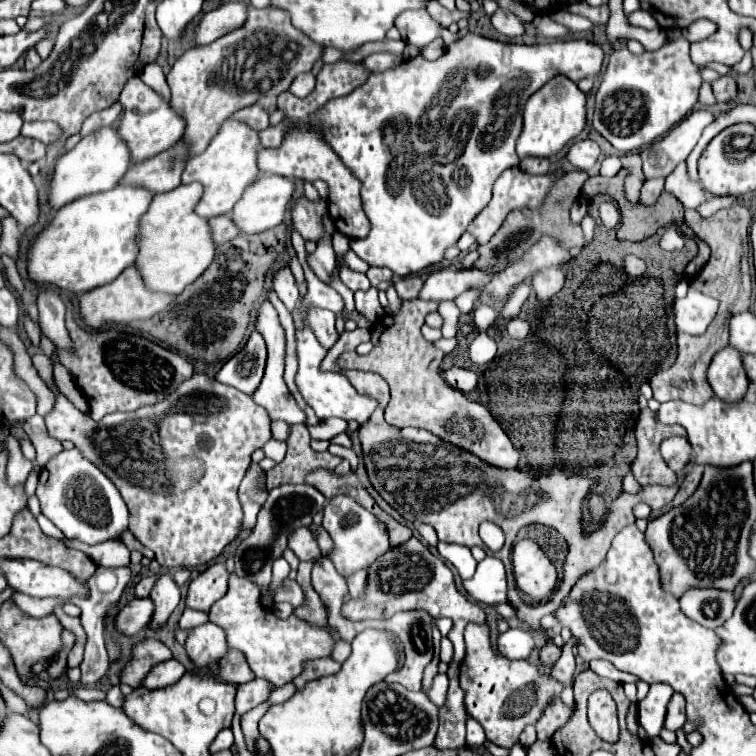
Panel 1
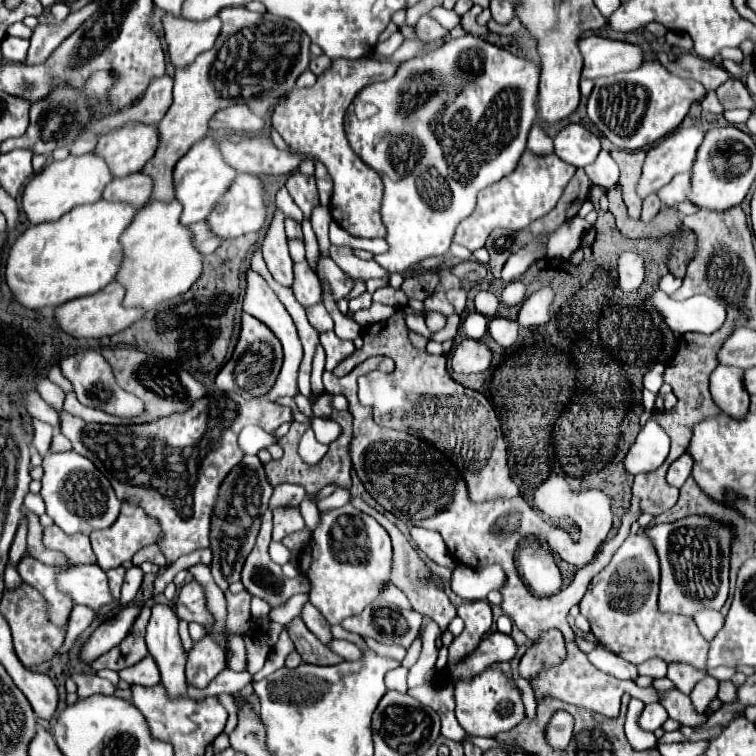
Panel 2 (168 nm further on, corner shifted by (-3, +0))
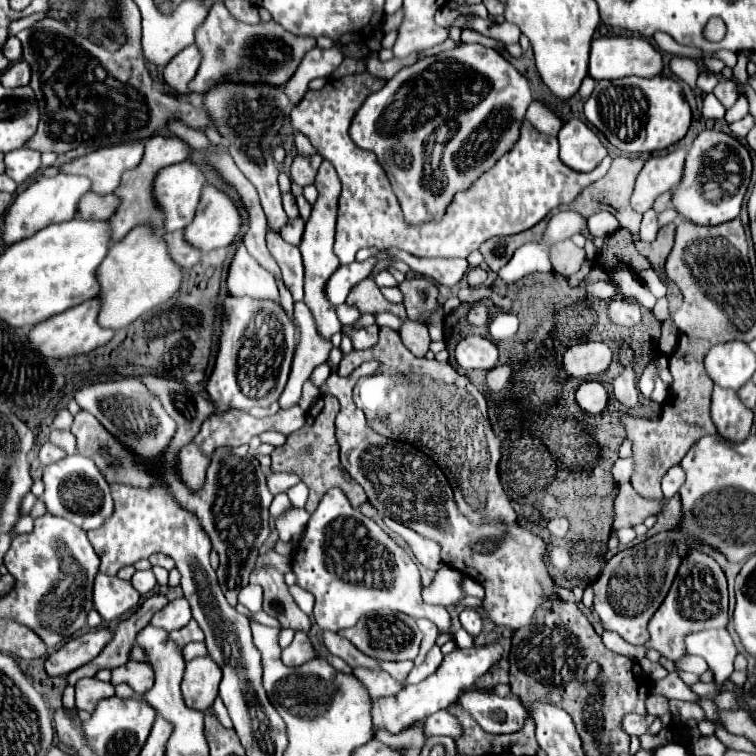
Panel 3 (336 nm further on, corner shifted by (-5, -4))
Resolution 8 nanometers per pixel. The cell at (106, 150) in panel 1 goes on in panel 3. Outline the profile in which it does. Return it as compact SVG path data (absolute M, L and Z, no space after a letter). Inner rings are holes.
M57 173L55 177L41 177L33 185L29 185L25 191L17 195L9 211L5 213L5 223L3 223L3 243L11 245L17 241L23 241L31 235L35 235L39 229L51 225L51 223L63 223L71 221L77 215L77 203L81 195L85 195L91 187L91 181L87 177L79 175L61 175Z

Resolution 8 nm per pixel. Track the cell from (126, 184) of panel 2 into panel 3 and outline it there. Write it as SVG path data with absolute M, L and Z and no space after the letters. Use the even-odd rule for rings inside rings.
M85 193L77 205L77 217L81 219L107 219L117 211L119 199L115 195Z

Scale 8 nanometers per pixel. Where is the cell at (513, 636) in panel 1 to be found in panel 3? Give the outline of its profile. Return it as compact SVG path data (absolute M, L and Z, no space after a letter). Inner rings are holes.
M491 643L485 647L473 647L473 649L455 649L445 657L441 667L427 677L425 681L417 685L405 685L397 695L391 697L375 697L373 699L373 729L385 729L387 733L401 733L403 729L415 725L417 721L427 719L439 709L447 709L451 703L459 699L459 695L469 689L477 677L481 677L489 667L493 667L501 659L501 645Z

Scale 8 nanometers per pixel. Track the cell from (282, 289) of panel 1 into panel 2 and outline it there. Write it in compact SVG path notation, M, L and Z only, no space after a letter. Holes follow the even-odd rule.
M277 211L273 217L271 227L267 229L267 235L263 239L263 259L267 263L267 269L271 271L273 279L285 287L293 287L295 273L293 273L293 259L289 257L287 249L287 235L283 231L283 213Z

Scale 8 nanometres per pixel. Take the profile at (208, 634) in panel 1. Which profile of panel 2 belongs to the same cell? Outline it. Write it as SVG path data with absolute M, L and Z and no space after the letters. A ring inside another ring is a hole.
M205 635L187 653L187 681L195 687L207 687L209 681L225 669L225 651L211 635Z

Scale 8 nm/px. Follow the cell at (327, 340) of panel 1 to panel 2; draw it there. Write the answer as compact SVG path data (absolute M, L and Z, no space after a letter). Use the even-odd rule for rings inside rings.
M307 263L295 265L295 283L293 283L293 293L297 301L307 309L317 303L321 303L321 283L315 273L311 273Z

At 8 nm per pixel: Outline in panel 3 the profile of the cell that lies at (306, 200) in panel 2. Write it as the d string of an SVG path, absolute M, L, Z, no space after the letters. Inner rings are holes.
M297 155L291 165L291 181L297 185L311 185L315 181L321 155Z

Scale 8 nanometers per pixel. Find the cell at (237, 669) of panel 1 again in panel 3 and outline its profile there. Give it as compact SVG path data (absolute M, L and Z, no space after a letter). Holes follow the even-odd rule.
M181 597L181 599L167 603L161 611L157 611L157 615L153 615L153 619L151 619L151 625L161 627L165 631L175 631L175 629L185 627L189 623L189 619L191 619L189 603Z

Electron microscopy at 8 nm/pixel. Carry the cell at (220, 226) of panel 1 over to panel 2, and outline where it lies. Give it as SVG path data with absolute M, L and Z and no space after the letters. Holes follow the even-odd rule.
M205 221L193 223L193 225L189 225L189 229L191 229L193 235L195 235L195 247L197 247L203 255L213 253L213 251L223 243L221 239L217 239L217 235L211 231L211 227L207 227Z

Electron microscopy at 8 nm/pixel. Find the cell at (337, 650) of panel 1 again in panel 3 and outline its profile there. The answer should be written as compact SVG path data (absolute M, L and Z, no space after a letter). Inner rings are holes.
M355 669L353 675L365 683L369 687L369 693L371 695L381 695L381 697L387 697L387 695L393 695L397 693L399 689L403 689L403 685L399 685L395 679L391 679L389 673L385 671L371 671L371 669Z

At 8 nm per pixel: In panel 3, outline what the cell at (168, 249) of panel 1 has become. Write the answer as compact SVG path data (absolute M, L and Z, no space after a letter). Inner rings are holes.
M139 225L129 231L125 239L109 247L109 255L101 261L101 267L97 267L97 281L101 283L101 291L97 293L101 299L101 327L115 331L123 329L177 293L183 273L169 257L163 233L163 227L151 229L151 225Z

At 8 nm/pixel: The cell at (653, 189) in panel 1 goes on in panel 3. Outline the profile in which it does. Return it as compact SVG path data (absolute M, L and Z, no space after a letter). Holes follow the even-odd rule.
M649 209L649 211L643 215L639 237L641 237L641 241L653 241L653 239L657 237L657 231L659 231L659 225L657 225L657 213L655 213L653 209Z

